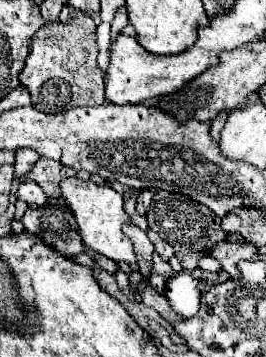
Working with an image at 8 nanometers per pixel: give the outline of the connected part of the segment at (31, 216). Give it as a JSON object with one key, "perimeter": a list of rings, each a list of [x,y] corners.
{"perimeter":[[[48,199],[42,207],[28,209],[22,217],[24,229],[46,245],[56,249],[64,257],[74,257],[86,251],[86,245],[78,233],[76,219],[62,199]]]}

